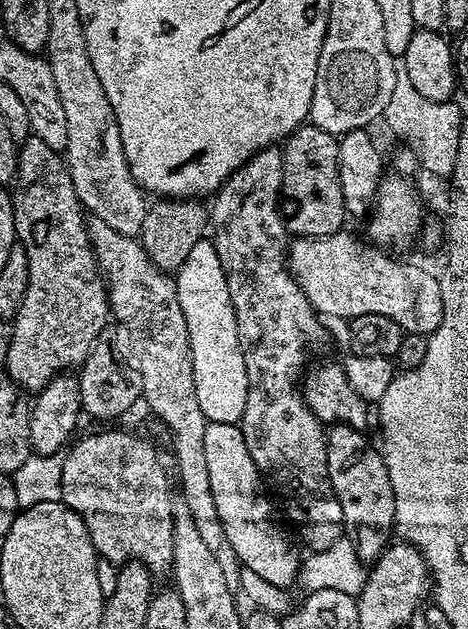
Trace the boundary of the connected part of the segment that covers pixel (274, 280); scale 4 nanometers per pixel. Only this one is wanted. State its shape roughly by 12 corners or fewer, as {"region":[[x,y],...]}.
{"region":[[282,151],[214,193],[241,431],[311,552],[345,529],[299,393],[324,321],[287,267]]}

